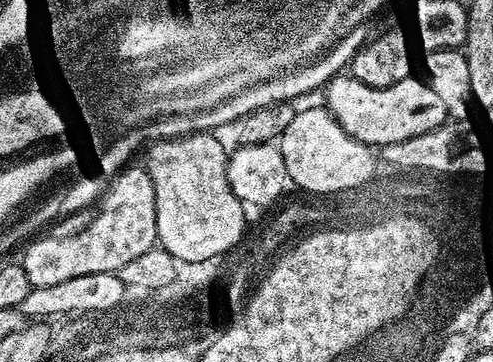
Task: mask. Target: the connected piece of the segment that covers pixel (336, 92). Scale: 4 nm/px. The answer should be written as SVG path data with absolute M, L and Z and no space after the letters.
M349 75L335 76L326 85L326 107L340 120L346 119L346 114L359 111L359 120L363 124L361 138L368 146L382 148L397 141L409 140L410 137L425 133L429 129L427 114L423 110L430 108L431 101L436 101L437 94L425 83L418 82L418 77L412 76L406 82L376 88L361 81L357 76Z

